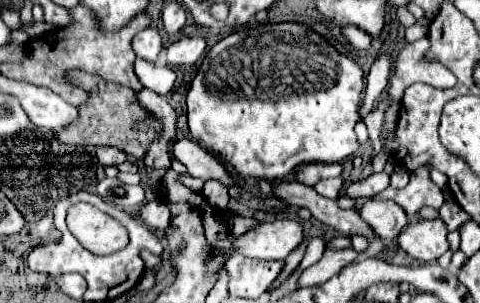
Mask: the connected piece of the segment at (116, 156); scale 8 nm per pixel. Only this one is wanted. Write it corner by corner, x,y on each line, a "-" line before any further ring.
97,147
97,157
103,165
119,165
127,159
127,153
117,147

